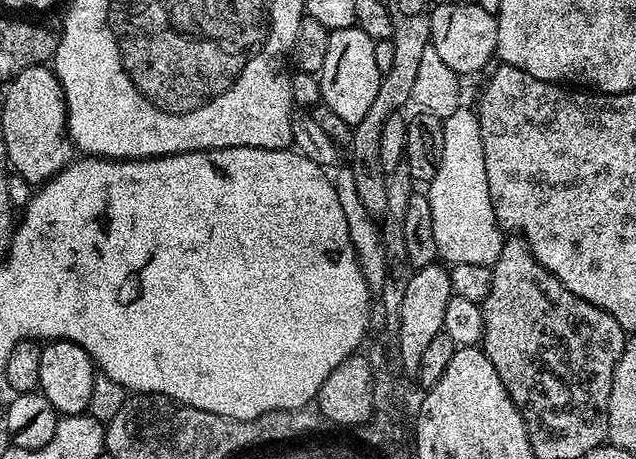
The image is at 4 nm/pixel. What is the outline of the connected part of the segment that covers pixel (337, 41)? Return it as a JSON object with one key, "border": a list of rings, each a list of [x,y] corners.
{"border":[[[356,27],[334,29],[327,39],[327,56],[319,74],[321,101],[350,127],[357,125],[359,119],[367,115],[371,102],[379,91],[383,74],[375,64],[376,46],[377,42],[371,39],[371,35]]]}

